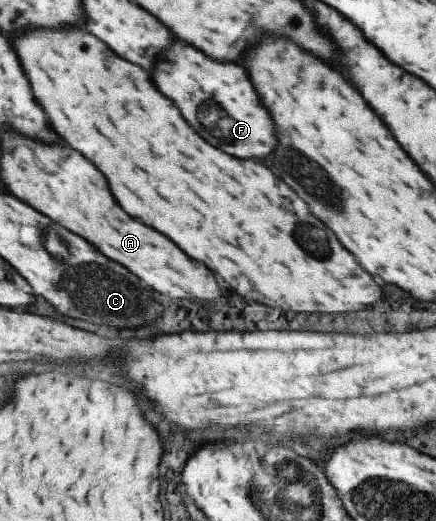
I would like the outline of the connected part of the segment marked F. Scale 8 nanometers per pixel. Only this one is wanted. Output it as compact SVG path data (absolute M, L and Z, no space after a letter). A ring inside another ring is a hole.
M174 43L164 51L164 59L156 63L152 73L156 89L168 97L184 117L184 121L212 147L236 157L266 157L276 147L274 125L262 107L248 75L234 63L214 63L200 51L184 43ZM198 103L198 105L190 105Z

